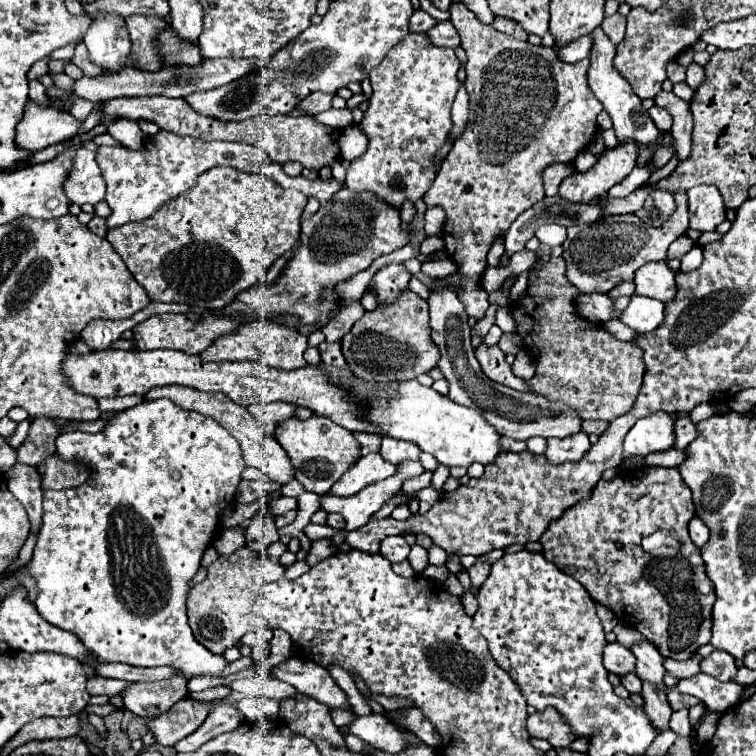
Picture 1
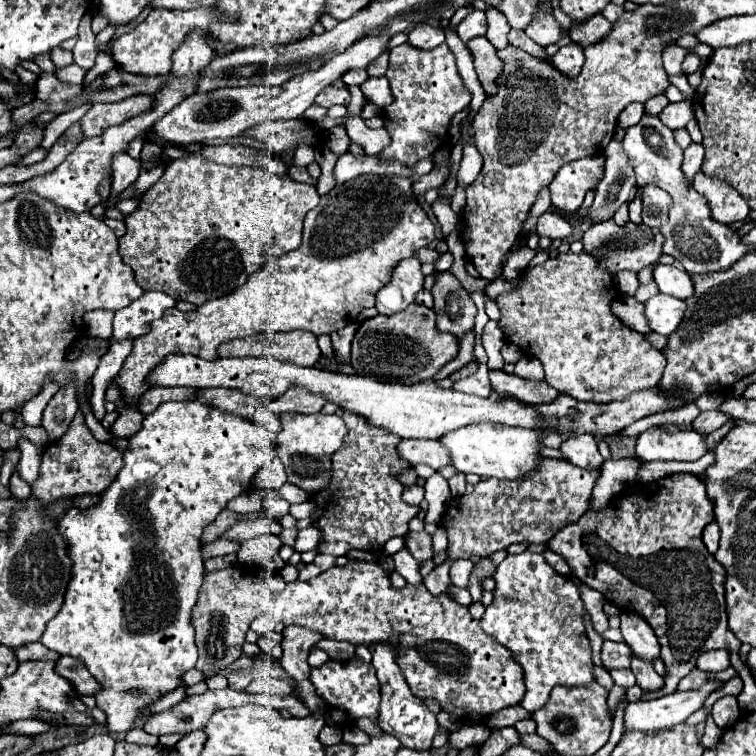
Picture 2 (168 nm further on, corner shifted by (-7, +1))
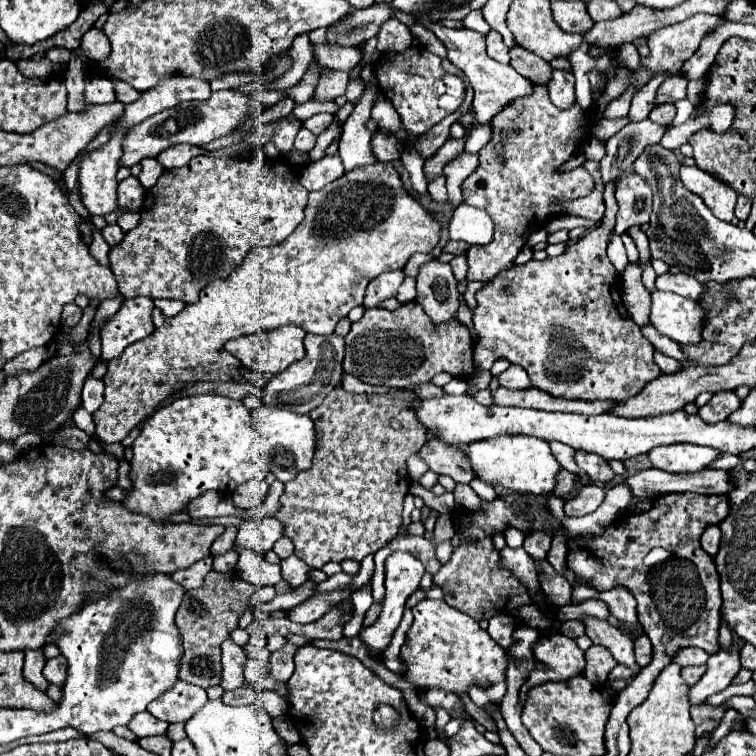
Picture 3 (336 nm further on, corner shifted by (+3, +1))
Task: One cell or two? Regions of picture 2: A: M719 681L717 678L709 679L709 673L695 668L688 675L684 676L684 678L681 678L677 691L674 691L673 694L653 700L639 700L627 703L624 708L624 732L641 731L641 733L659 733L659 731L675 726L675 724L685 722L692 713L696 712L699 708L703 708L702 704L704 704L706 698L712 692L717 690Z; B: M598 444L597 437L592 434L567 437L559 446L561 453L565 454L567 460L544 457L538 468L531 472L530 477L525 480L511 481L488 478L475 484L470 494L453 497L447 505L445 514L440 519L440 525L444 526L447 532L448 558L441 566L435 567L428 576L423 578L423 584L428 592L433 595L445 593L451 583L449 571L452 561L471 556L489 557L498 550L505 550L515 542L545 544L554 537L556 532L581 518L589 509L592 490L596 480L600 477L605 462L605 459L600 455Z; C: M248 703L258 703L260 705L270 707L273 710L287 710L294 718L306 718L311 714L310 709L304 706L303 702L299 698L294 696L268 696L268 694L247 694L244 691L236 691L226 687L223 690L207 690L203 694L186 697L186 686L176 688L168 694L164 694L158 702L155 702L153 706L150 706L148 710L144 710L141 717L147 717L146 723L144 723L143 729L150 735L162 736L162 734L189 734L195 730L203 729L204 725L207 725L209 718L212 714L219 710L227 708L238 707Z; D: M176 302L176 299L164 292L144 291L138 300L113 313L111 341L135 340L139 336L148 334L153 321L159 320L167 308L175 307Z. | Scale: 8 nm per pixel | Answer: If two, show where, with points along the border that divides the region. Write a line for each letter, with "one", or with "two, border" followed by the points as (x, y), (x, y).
A: two, border (708, 678), (695, 689), (677, 691)
B: two, border (566, 461), (580, 468), (600, 470)
C: two, border (186, 697), (168, 709), (152, 713), (147, 717)
D: one

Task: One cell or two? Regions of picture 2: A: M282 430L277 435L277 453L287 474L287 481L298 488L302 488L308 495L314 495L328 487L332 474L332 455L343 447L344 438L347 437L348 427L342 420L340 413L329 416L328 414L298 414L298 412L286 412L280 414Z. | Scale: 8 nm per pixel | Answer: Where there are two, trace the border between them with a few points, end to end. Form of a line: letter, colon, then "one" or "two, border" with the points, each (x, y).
A: one

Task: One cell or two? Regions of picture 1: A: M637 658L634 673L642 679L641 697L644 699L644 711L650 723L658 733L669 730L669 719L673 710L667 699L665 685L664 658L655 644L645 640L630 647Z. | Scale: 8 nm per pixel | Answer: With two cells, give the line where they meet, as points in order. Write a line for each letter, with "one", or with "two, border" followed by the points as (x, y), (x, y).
A: two, border (642, 680), (651, 682), (665, 692)

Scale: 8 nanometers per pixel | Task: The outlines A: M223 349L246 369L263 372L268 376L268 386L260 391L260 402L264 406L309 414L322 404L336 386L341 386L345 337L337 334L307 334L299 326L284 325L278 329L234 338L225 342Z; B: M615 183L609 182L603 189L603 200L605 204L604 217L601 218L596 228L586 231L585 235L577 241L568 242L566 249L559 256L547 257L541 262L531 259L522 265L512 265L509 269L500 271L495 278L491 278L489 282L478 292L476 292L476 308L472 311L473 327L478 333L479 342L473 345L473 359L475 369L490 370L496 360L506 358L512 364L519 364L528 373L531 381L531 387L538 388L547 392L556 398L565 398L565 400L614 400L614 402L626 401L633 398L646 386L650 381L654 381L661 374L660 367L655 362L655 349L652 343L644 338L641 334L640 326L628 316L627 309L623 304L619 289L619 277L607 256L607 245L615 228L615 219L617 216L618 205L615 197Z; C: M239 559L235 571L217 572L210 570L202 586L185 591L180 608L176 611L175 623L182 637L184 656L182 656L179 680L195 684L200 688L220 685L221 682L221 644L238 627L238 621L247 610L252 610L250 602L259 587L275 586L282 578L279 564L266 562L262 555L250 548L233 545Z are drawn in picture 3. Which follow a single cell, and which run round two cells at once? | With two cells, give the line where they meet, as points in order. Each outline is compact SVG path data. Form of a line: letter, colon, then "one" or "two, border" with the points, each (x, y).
A: two, border (306, 333), (303, 337), (305, 351), (303, 357), (281, 371), (268, 376)
B: one
C: two, border (236, 570), (243, 579), (259, 586)

